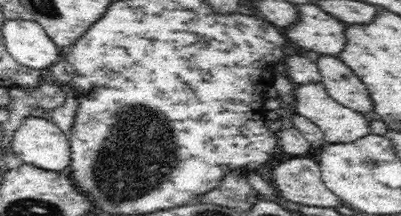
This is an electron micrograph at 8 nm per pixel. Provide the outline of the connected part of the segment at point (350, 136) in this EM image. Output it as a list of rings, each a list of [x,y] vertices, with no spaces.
[[[322,82],[299,85],[295,89],[295,98],[296,111],[313,121],[323,131],[324,140],[329,144],[355,142],[358,138],[363,138],[370,133],[369,119],[363,113],[351,110],[348,106],[333,100]]]

